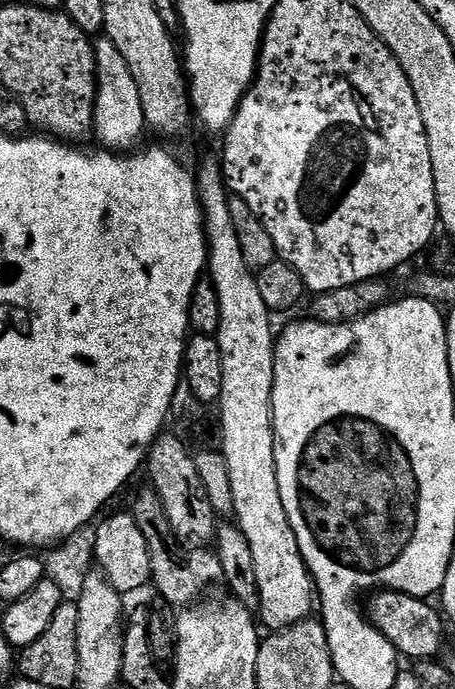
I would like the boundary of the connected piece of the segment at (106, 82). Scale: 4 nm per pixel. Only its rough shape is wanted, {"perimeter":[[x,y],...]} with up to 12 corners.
{"perimeter":[[118,46],[96,50],[94,136],[132,150],[146,132],[138,82]]}

